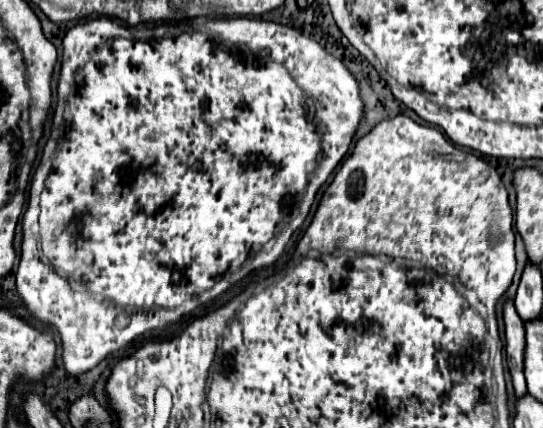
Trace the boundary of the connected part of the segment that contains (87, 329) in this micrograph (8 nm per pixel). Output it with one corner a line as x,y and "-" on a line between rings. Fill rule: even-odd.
98,16
98,18
88,18
76,26
72,26
64,40
62,40
62,46
64,46
64,52
62,52
62,68
60,68
60,78
58,78
58,108
54,112
54,118
52,118
52,130
50,130
50,140
46,144
46,152
50,154
50,166
48,166
48,174
46,174
46,180
44,180
44,188
40,194
36,194
36,210
34,212
28,212
24,216
24,222
22,222
22,228
24,228
24,242
22,242
22,256
20,256
20,264
18,264
18,270
16,270
16,292
18,296
22,298
26,310
30,312
30,316
34,320
38,320
44,328
48,330
54,330
60,334
60,340
62,340
62,368
70,374
70,376
82,376
86,374
88,370
96,368
108,354
116,352
116,350
122,350
126,348
130,342
134,342
138,336
142,334
150,333
153,331
164,331
169,327
176,325
179,320
186,314
195,311
196,303
194,301
188,301
192,296
198,296
206,290
212,290
214,298
222,295
232,286
230,284
218,284
218,280
236,264
236,266
242,266
246,264
246,270
240,272
240,280
247,277
252,270
256,268
266,268
266,266
272,266
282,254
284,254
284,248
290,240
290,236
304,224
308,212
310,212
310,206
314,204
314,198
316,198
316,192
322,188
322,184
328,180
328,176
334,172
334,168
340,164
340,160
348,154
350,150
350,144
358,132
358,126
360,122
364,120
364,102
360,98
360,86
358,86
358,80
354,78
354,74
346,68
346,64
338,58
334,58
332,54
328,54
322,46
316,42
312,37
304,35
295,26
286,26
278,24
272,21
266,21
261,18
254,17
229,17
209,18
205,19
204,32
198,30
192,22
184,22
184,24
156,24
152,28
128,28
124,24
120,24
118,20
112,20
108,16
-
48,198
52,202
52,240
40,240
40,224
44,224
44,216
48,220
-
266,244
272,244
270,250
266,250
-
178,306
182,306
179,311

